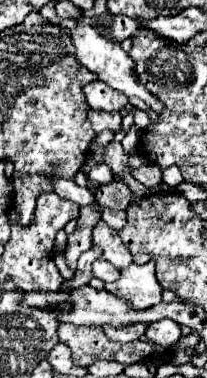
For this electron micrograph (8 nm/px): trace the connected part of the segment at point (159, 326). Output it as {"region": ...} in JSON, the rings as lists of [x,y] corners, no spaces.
{"region":[[[165,318],[165,320],[149,324],[145,330],[145,336],[163,348],[169,348],[171,344],[175,344],[181,338],[181,328],[177,322]]]}

